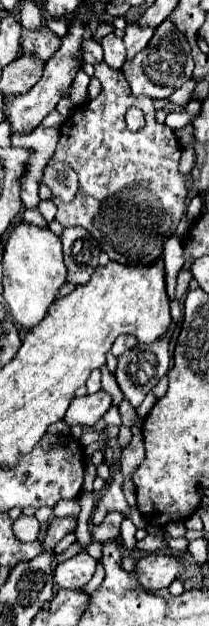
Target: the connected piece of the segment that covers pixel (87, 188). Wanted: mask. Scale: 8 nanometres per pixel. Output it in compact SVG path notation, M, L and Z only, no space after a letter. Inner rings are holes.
M100 63L94 67L96 77L102 83L102 91L92 101L76 107L70 117L60 125L60 141L52 155L52 161L62 161L68 167L72 167L78 173L78 193L70 203L54 201L58 207L56 221L62 227L84 227L92 233L92 237L100 243L102 251L110 257L110 261L122 263L122 265L154 265L164 249L166 239L176 231L184 211L186 211L186 199L188 199L188 187L186 175L178 173L178 161L180 161L180 145L176 141L174 131L168 125L158 125L154 115L156 109L152 105L152 99L148 97L134 97L130 93L130 87L126 85L126 77L122 71L114 71L108 65ZM128 107L142 109L146 117L146 125L132 133L126 129L124 115Z

